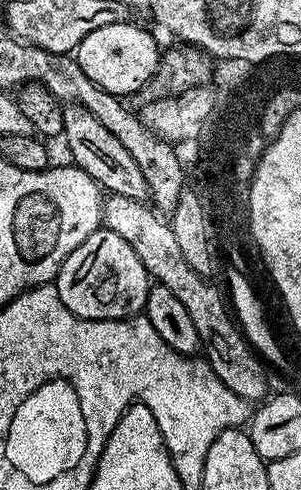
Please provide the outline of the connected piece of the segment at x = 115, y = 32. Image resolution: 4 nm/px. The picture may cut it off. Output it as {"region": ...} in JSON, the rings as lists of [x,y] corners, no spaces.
{"region":[[[134,21],[105,24],[105,28],[97,28],[97,32],[89,32],[85,40],[77,47],[77,61],[81,72],[93,80],[105,92],[120,96],[138,95],[143,85],[159,70],[161,46],[147,30],[134,26]]]}

